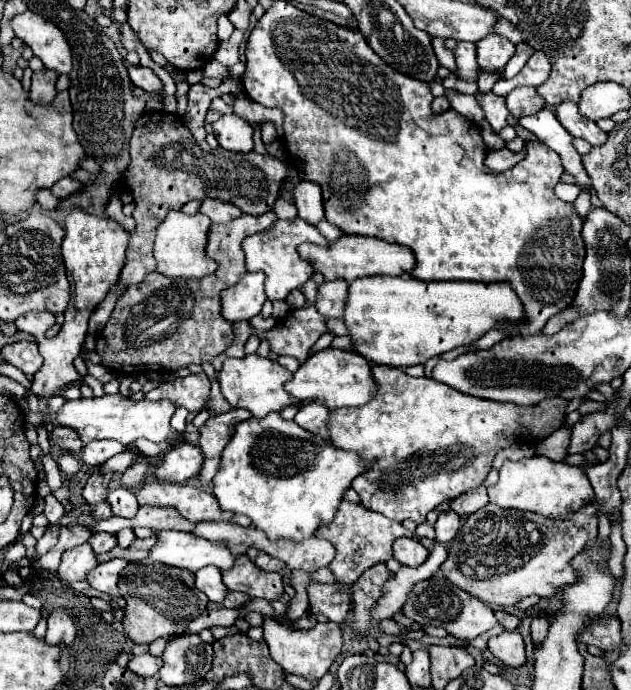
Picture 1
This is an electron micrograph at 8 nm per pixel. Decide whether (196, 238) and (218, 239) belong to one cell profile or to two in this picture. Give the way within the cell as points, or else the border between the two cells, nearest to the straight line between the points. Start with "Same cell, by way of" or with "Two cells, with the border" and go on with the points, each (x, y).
Two cells, with the border (203, 278), (207, 275), (215, 274), (215, 271), (218, 269), (218, 263), (206, 254), (206, 248), (208, 245), (208, 234), (210, 233), (212, 223)

